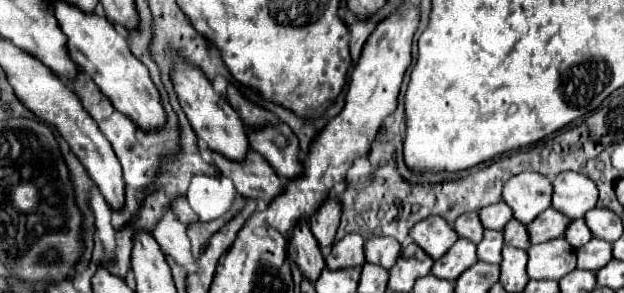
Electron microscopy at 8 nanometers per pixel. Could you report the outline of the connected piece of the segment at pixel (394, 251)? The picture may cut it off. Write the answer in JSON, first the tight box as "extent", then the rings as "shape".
{"extent":[364,237,402,269],"shape":[[[374,237],[374,239],[368,239],[364,245],[366,263],[374,263],[384,269],[392,269],[392,265],[400,257],[400,251],[402,251],[402,245],[394,237]]]}

